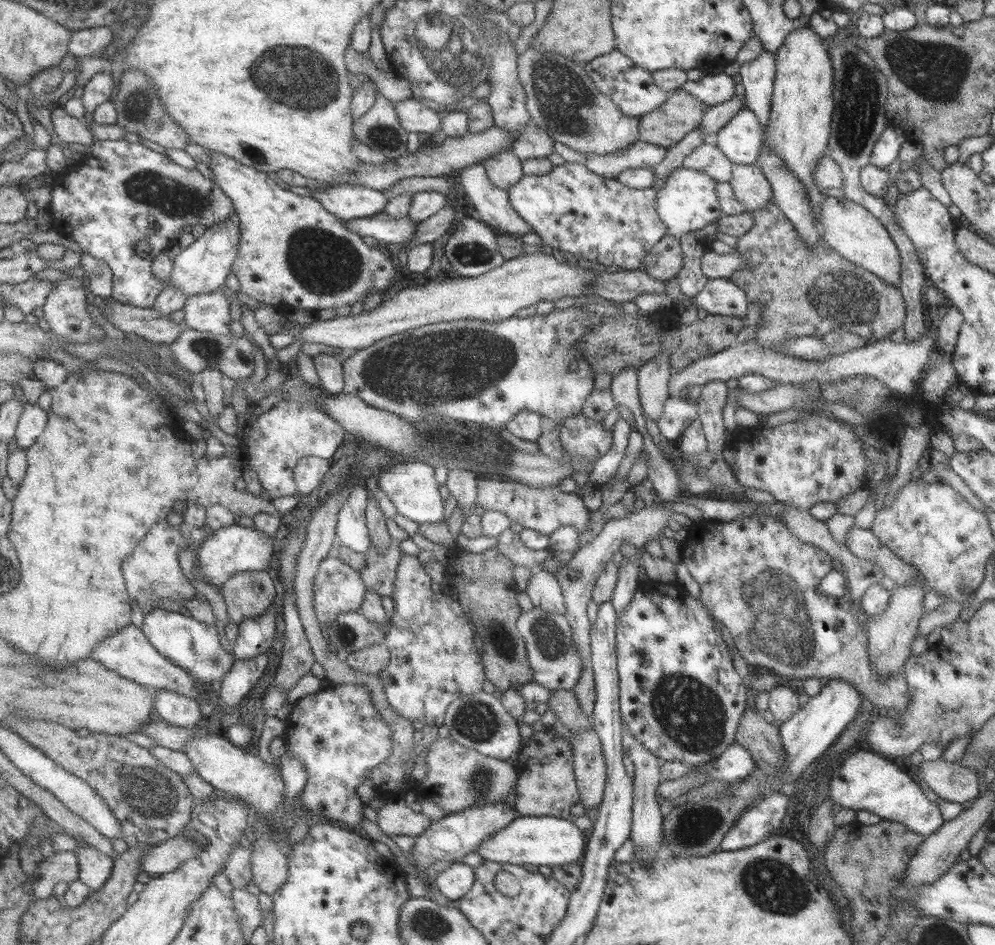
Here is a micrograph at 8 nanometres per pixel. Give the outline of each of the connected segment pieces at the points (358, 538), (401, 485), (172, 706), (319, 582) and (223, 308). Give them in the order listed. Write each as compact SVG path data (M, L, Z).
M362 483L354 485L348 498L342 502L337 513L336 535L337 544L353 552L365 553L370 547L370 538L365 522L366 489Z
M421 460L404 461L390 466L383 465L379 468L377 475L377 488L385 493L385 496L395 506L397 514L404 518L417 524L443 524L443 502L437 491L438 484L433 477L433 469L431 465L425 464Z
M157 690L156 713L167 723L195 728L201 720L201 704L176 690Z
M335 555L325 557L317 565L317 572L312 580L313 608L317 622L327 627L338 614L358 611L366 589L360 574L355 569L344 564Z
M225 285L219 287L219 291L187 299L184 321L189 328L199 332L232 336L227 327L230 323L229 302L223 294L223 286Z

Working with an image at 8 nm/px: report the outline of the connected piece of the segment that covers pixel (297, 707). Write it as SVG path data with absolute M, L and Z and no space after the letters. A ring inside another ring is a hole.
M329 684L321 688L319 691L316 691L294 701L292 703L291 711L284 719L284 724L285 729L281 737L283 745L285 745L284 753L291 755L293 759L297 759L297 761L302 764L305 772L307 773L307 782L305 782L303 790L301 790L301 792L299 792L299 795L295 798L297 800L297 805L293 806L294 810L297 811L297 815L301 815L304 810L308 816L311 816L311 822L320 819L321 821L328 821L329 823L337 823L347 830L354 830L357 833L362 832L361 822L364 817L361 810L363 810L364 803L357 796L355 789L357 789L357 787L359 787L359 785L361 785L365 779L369 779L371 771L373 771L376 766L380 766L380 764L387 760L387 757L389 757L389 754L391 754L391 749L393 749L394 746L391 744L391 730L385 726L384 721L379 715L379 712L375 711L375 707L371 705L369 693L366 691L366 688L362 684Z

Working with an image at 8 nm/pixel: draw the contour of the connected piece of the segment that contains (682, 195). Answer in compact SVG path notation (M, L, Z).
M677 167L668 174L663 187L656 191L656 211L665 226L665 234L677 240L689 231L711 224L722 214L716 195L716 180L702 170Z

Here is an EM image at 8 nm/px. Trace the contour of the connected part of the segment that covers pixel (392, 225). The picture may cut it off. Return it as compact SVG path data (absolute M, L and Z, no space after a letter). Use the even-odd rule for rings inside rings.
M384 211L365 218L340 221L344 222L347 230L355 232L361 238L369 236L387 244L405 244L415 234L417 228L417 222L412 222L407 215L403 218L391 218Z

